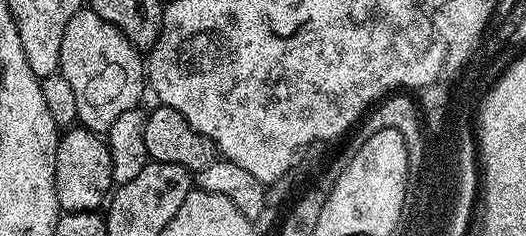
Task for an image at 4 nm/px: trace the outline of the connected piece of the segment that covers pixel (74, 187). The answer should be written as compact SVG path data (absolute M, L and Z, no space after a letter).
M73 127L67 130L56 143L56 194L61 210L65 213L99 210L109 200L113 189L107 140L91 129Z

